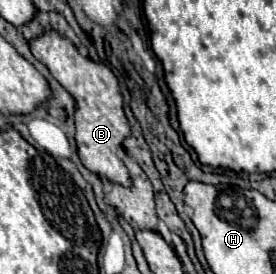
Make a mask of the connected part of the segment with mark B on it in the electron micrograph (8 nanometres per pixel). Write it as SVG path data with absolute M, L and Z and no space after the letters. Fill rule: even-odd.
M50 31L30 43L30 49L38 61L42 61L50 73L60 81L64 89L70 91L70 95L76 99L76 143L78 143L78 155L86 169L92 173L106 177L112 183L118 183L122 187L130 187L132 179L118 157L118 151L122 149L124 139L130 137L130 123L124 115L124 99L118 85L116 75L102 63L96 63L88 57L82 57L78 49L64 39L60 33Z

